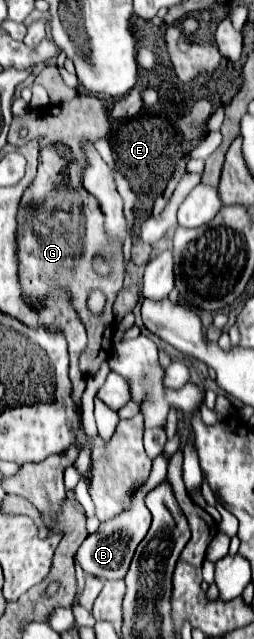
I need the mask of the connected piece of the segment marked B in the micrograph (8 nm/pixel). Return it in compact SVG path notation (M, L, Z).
M158 456L154 460L154 466L152 466L152 472L150 472L150 478L146 480L146 484L142 484L134 494L132 494L132 502L130 506L120 512L118 516L106 520L100 524L98 532L90 534L82 546L76 550L76 556L74 560L82 566L82 570L88 574L88 576L96 576L100 580L122 580L128 572L128 566L130 566L130 560L134 556L134 550L136 546L142 542L142 538L146 536L148 528L150 528L150 512L144 504L144 498L146 494L156 488L164 478L166 478L166 466L168 466L168 460L164 456Z

